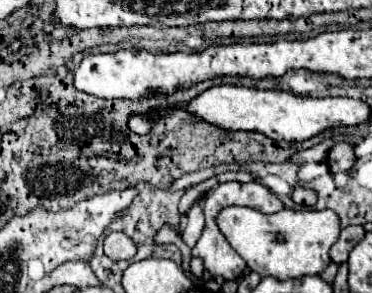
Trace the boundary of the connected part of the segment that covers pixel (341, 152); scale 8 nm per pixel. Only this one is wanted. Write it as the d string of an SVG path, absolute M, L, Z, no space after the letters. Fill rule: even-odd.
M337 142L337 144L331 148L329 156L327 156L327 164L329 164L329 170L331 170L333 174L351 170L353 164L355 164L353 146L347 144L347 142Z

